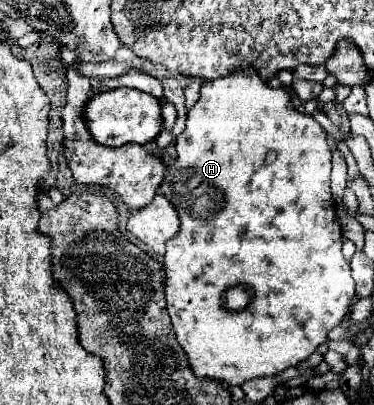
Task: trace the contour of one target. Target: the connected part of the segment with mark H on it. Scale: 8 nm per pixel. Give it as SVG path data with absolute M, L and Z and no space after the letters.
M247 66L247 70L233 70L227 76L201 86L201 98L187 112L185 130L177 136L175 150L177 158L171 166L167 166L167 174L159 186L159 194L163 194L175 206L181 220L179 234L167 242L167 254L163 262L167 274L165 300L177 342L185 350L195 376L211 378L230 386L241 386L254 378L281 374L283 370L307 360L317 350L317 346L327 340L329 330L343 320L349 302L355 298L355 282L349 260L341 254L341 226L329 188L331 150L327 146L325 130L313 120L313 116L297 112L287 92L267 86L267 82L259 78L251 66Z

